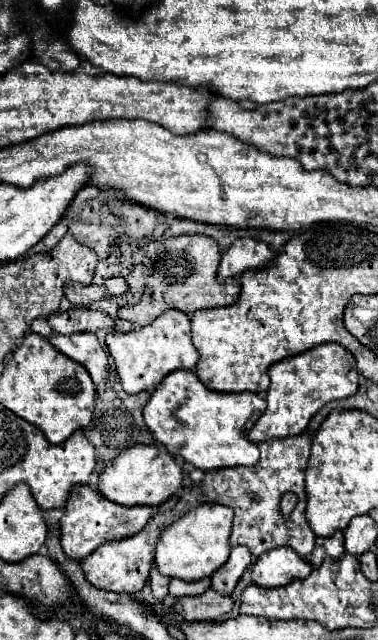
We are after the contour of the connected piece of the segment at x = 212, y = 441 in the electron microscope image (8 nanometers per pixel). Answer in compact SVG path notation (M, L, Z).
M176 370L168 374L150 400L144 406L144 422L156 442L166 446L166 450L172 456L182 456L186 462L194 464L200 470L212 470L212 468L226 468L226 466L252 466L258 462L258 446L246 438L248 430L256 422L256 418L266 410L266 400L252 392L240 392L240 394L220 394L214 390L208 390L196 374L190 370Z

